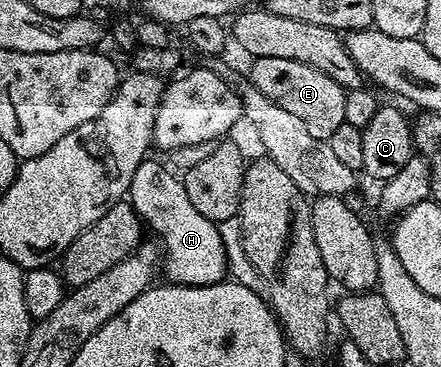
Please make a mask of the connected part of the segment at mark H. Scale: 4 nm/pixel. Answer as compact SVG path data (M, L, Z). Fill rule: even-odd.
M144 159L135 170L127 197L145 225L151 231L162 234L162 272L167 276L165 279L169 283L195 288L221 283L229 263L217 223L204 218L191 205L181 177L163 161L160 163L152 159Z

